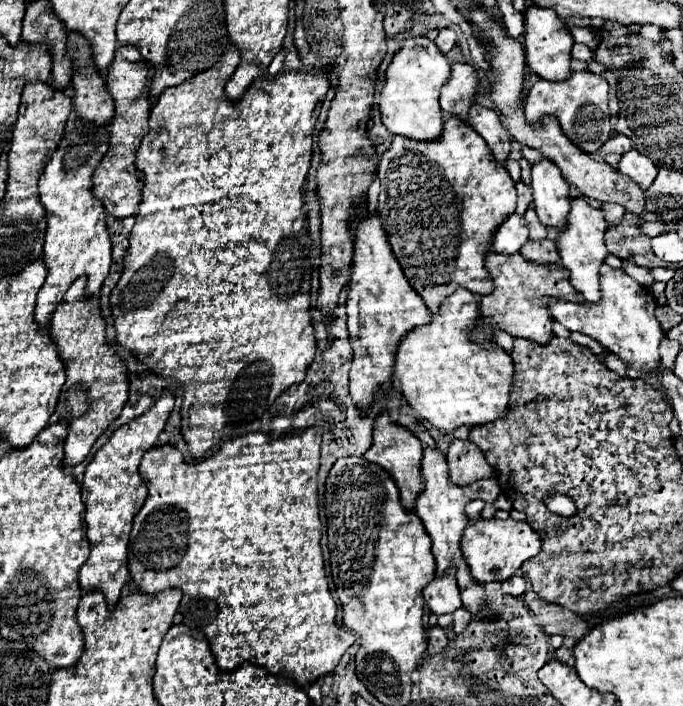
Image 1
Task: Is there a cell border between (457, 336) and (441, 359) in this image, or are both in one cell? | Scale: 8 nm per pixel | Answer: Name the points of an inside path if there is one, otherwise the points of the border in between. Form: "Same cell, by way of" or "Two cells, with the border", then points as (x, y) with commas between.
Same cell, by way of (444, 358)

